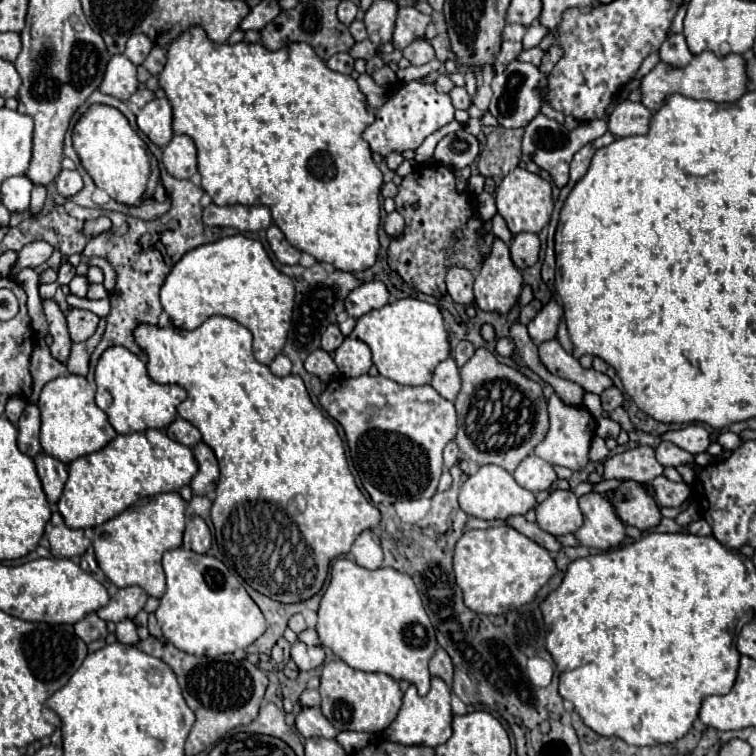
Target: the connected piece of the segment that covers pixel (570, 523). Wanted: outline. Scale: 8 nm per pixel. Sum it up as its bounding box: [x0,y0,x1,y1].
[536,491,582,535]

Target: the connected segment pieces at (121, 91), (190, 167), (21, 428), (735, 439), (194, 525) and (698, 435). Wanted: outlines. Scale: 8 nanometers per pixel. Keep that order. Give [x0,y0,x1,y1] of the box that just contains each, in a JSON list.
[[100,55,138,101],[162,135,196,179],[18,405,42,457],[718,431,744,451],[188,517,212,553],[660,425,710,455]]

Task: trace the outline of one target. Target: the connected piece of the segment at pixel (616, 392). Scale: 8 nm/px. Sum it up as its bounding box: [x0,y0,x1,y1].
[600,385,624,411]

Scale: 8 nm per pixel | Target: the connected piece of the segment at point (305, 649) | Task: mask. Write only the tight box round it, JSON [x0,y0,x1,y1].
[292,641,326,671]

